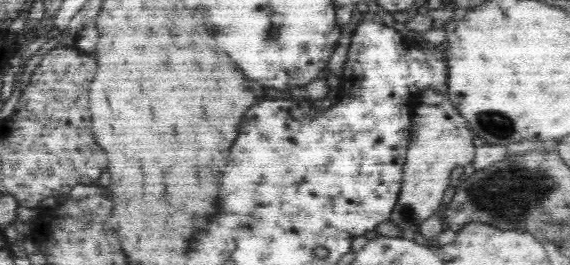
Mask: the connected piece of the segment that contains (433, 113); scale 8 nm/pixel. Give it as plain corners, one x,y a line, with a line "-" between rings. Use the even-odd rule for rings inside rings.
452,102
434,105
416,103
413,111
413,126
410,144
406,153
401,178
400,200
390,213
390,224
399,226
402,238
413,240
422,222
443,209
442,196
450,185
450,174
456,166
474,160
476,146
472,144
470,124
457,111

